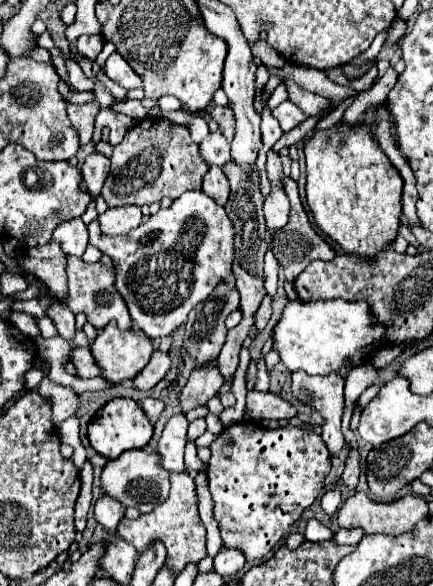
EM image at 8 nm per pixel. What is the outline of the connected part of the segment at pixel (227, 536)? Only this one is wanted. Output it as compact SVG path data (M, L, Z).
M240 421L226 427L210 445L212 457L208 461L208 485L214 499L214 519L220 527L220 537L226 547L240 549L250 563L262 561L272 547L290 533L302 511L314 503L324 489L326 473L332 467L332 457L322 437L314 431L304 431L294 425L266 429L254 421Z

